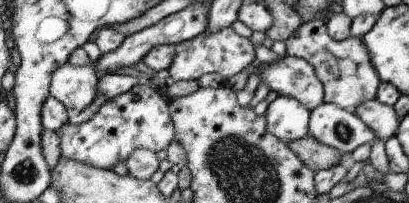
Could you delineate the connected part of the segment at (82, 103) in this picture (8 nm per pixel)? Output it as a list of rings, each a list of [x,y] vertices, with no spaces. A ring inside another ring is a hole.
[[[92,61],[86,66],[66,62],[53,73],[50,91],[71,114],[84,111],[99,93],[100,77],[93,65]]]

